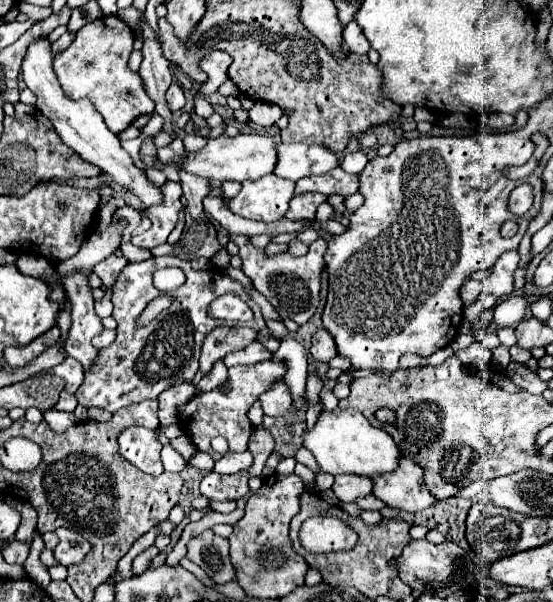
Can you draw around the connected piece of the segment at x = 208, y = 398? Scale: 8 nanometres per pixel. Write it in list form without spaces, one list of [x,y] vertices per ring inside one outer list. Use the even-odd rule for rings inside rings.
[[[261,361],[257,365],[237,365],[237,367],[231,367],[229,369],[229,385],[231,385],[231,391],[229,393],[221,393],[219,389],[213,389],[209,393],[201,393],[201,395],[195,395],[189,403],[185,403],[185,407],[181,407],[179,415],[181,415],[181,425],[185,427],[185,431],[189,433],[191,441],[195,443],[195,447],[199,451],[205,451],[213,457],[213,461],[219,461],[223,455],[213,451],[211,447],[211,441],[217,437],[217,435],[223,435],[229,443],[229,451],[231,453],[241,453],[247,449],[247,441],[249,441],[249,435],[253,431],[253,425],[249,423],[247,419],[247,409],[259,399],[259,395],[263,391],[267,391],[273,383],[277,381],[283,381],[285,379],[285,373],[287,373],[287,367],[283,361]]]

